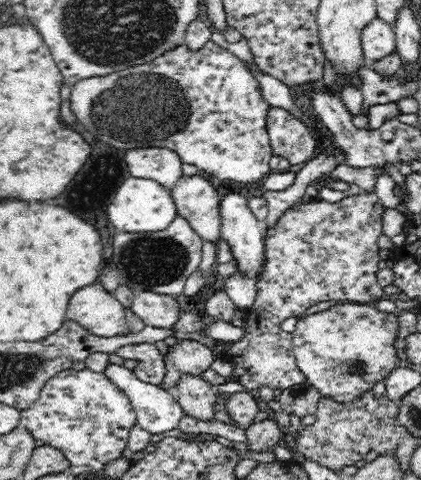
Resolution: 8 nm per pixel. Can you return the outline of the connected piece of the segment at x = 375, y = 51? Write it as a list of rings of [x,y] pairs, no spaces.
[[[376,18],[360,30],[360,48],[366,62],[388,56],[396,49],[395,30],[392,24]]]

